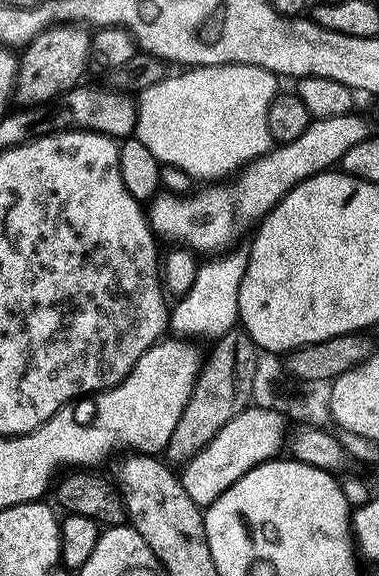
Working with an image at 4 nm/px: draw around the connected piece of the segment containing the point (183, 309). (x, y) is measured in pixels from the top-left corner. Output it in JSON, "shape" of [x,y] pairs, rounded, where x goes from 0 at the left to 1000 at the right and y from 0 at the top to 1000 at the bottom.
{"shape":[[[623,427],[599,438],[538,451],[522,467],[520,481],[499,509],[464,521],[464,533],[449,538],[443,563],[449,573],[470,583],[493,589],[551,585],[570,589],[617,573],[631,556],[631,512],[636,488],[644,486],[646,467],[654,464],[660,427]]]}

